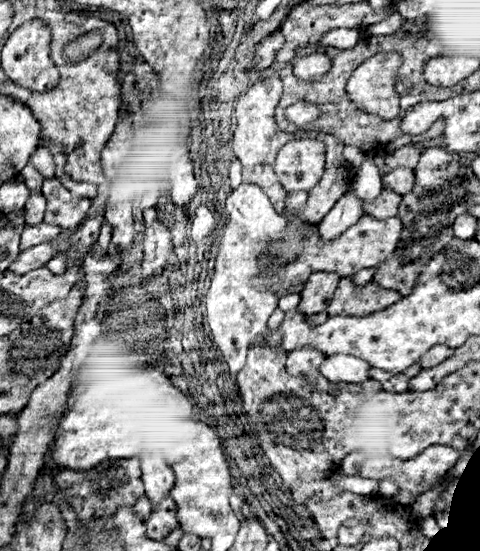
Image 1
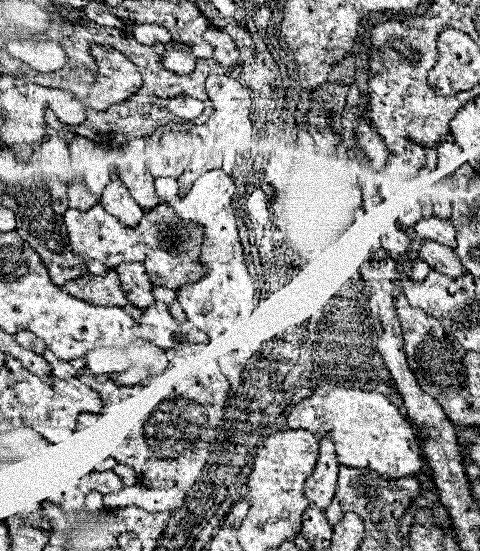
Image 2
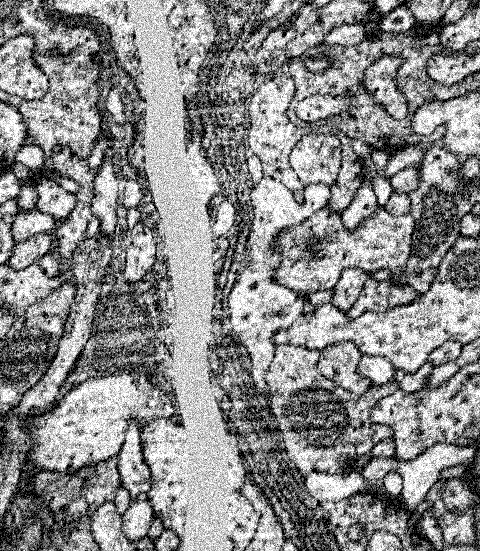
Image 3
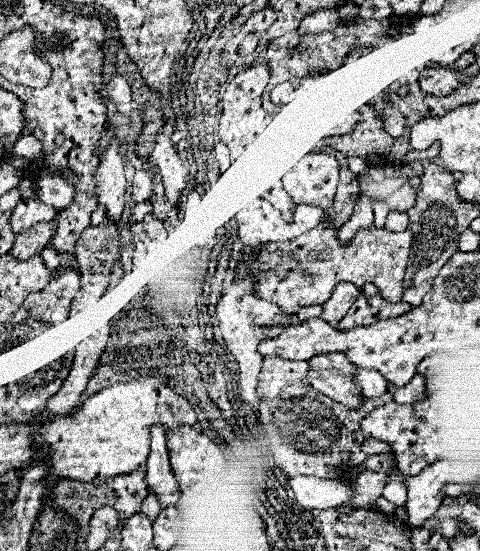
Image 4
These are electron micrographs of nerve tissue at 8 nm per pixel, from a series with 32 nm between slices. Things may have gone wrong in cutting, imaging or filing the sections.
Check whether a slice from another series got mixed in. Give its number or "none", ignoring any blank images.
none

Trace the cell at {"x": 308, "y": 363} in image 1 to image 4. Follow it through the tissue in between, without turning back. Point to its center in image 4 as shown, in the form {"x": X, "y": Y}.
{"x": 331, "y": 373}

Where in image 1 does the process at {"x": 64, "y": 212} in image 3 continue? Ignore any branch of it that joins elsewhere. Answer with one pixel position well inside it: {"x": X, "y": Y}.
{"x": 62, "y": 209}

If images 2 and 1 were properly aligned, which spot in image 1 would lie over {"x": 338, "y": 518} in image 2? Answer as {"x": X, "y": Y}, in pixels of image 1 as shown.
{"x": 138, "y": 509}

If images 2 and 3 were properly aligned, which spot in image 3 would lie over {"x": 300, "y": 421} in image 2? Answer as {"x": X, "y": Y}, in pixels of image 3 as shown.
{"x": 161, "y": 411}

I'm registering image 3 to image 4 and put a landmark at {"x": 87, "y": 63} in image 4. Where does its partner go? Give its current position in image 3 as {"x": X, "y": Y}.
{"x": 81, "y": 75}

